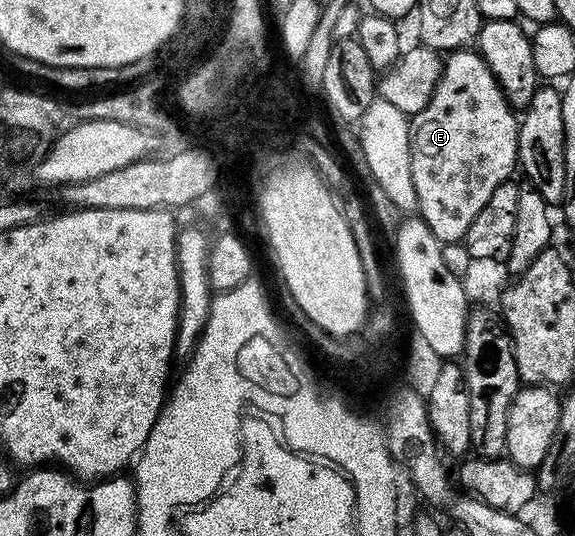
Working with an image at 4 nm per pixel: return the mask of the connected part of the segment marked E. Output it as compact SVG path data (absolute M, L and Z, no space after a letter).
M450 52L444 58L431 103L423 107L423 111L412 114L409 123L409 154L411 179L415 183L416 212L442 243L464 242L467 227L471 227L475 215L479 215L487 199L491 199L495 187L510 180L514 176L513 169L515 173L518 168L518 114L503 95L480 52L469 52Z

